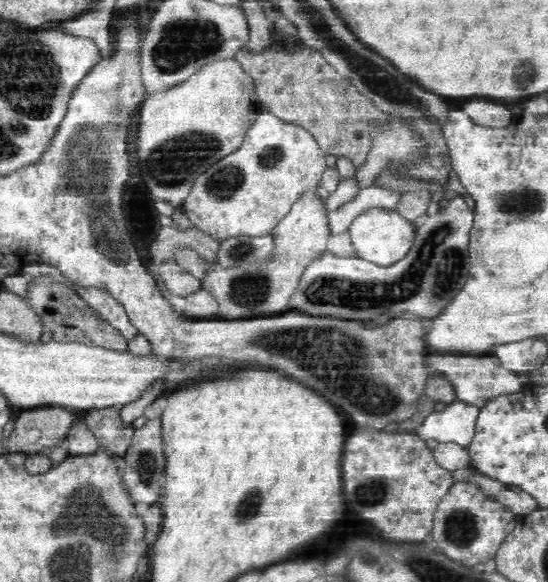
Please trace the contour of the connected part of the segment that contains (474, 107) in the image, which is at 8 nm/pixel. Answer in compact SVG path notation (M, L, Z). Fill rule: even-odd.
M473 100L465 104L461 111L468 114L473 122L489 128L503 128L512 119L510 106L501 106L485 100Z

